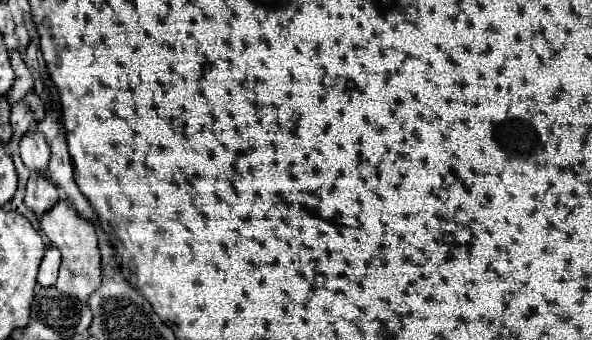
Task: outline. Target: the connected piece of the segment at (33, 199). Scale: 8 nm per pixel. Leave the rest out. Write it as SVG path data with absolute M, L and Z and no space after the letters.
M32 175L26 185L24 203L40 217L58 201L58 189L48 175Z

